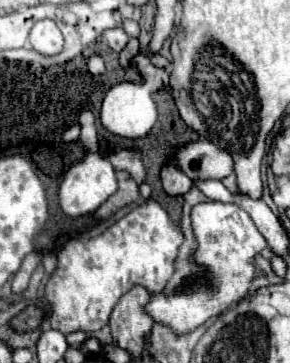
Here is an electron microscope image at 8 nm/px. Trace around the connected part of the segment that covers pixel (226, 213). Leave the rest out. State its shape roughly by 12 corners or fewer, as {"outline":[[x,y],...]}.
{"outline":[[232,202],[192,208],[204,272],[146,314],[186,334],[246,298],[268,248]]}

